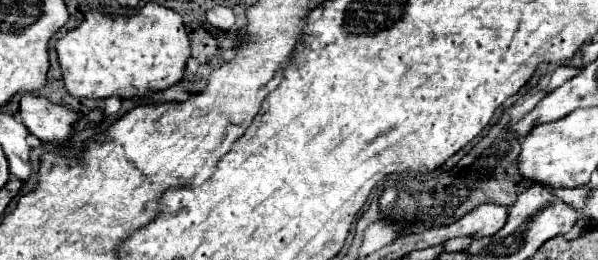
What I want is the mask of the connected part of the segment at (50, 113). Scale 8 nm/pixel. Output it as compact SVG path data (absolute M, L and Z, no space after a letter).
M24 94L20 98L18 114L30 134L44 142L56 144L62 144L70 138L70 126L78 120L78 114L74 110L68 110L60 104L50 102L48 98L34 94Z

